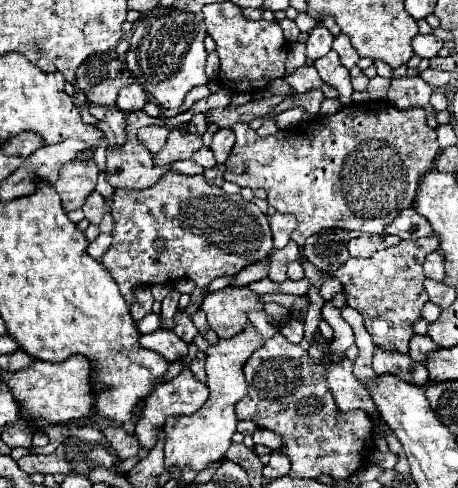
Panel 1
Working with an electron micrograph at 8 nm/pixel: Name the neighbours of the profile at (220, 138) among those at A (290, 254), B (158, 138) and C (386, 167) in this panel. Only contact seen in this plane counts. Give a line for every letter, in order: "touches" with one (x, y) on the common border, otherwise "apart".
A: apart
B: apart
C: touches (232, 146)

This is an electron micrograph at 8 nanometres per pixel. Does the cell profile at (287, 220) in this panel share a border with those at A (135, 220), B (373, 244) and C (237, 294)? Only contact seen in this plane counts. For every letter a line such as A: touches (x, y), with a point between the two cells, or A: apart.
A: touches (270, 231)
B: apart
C: apart

